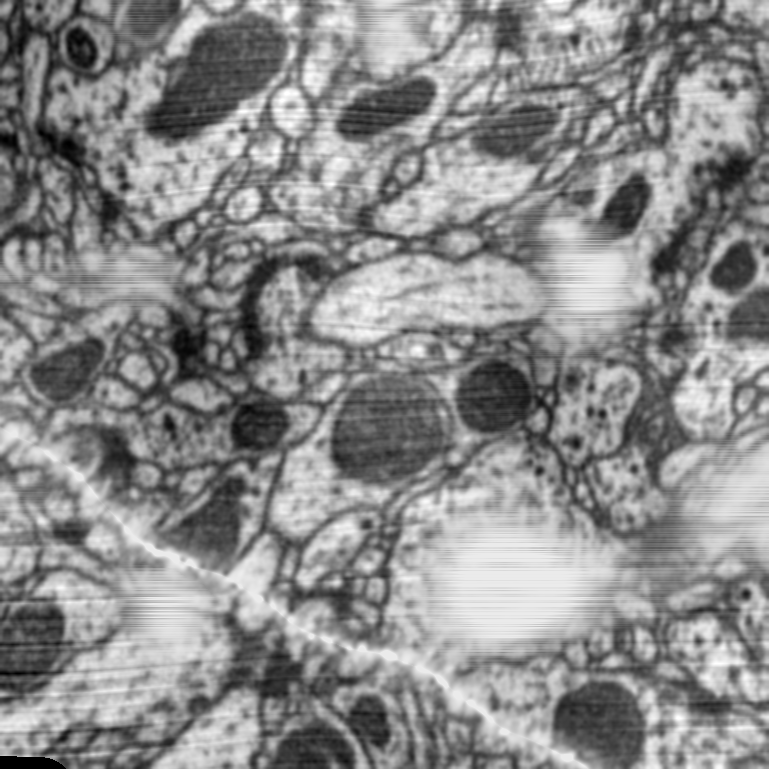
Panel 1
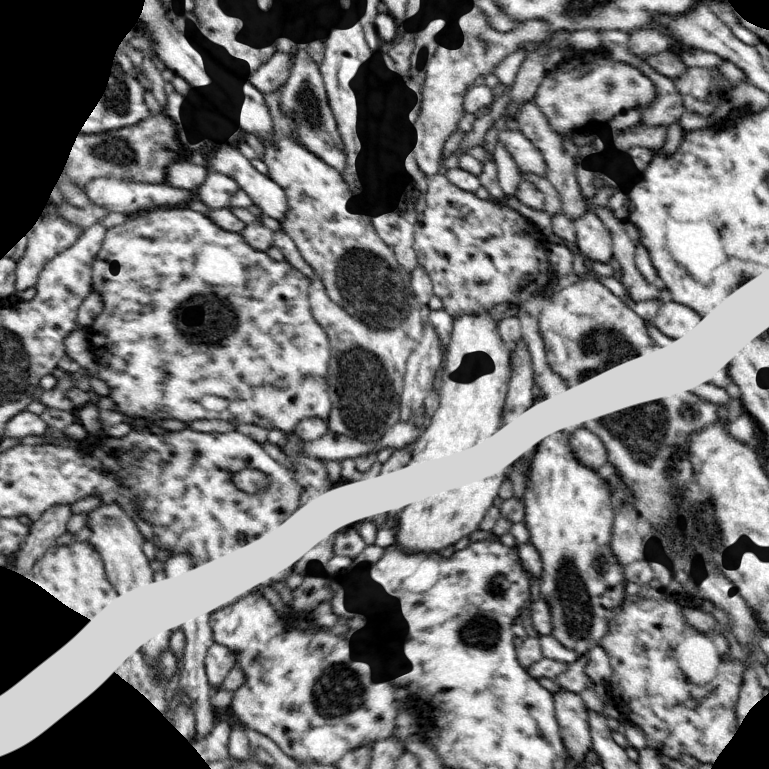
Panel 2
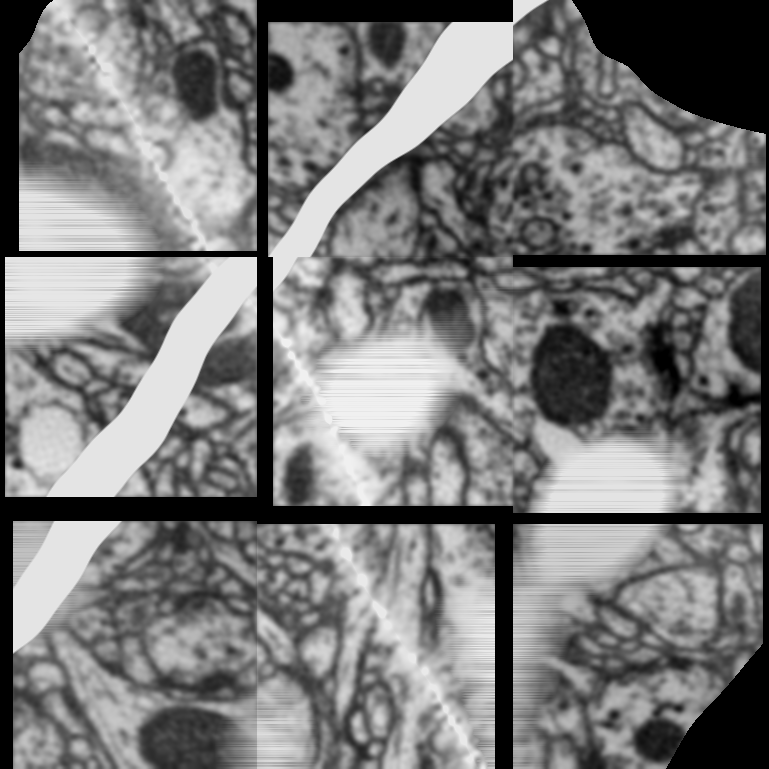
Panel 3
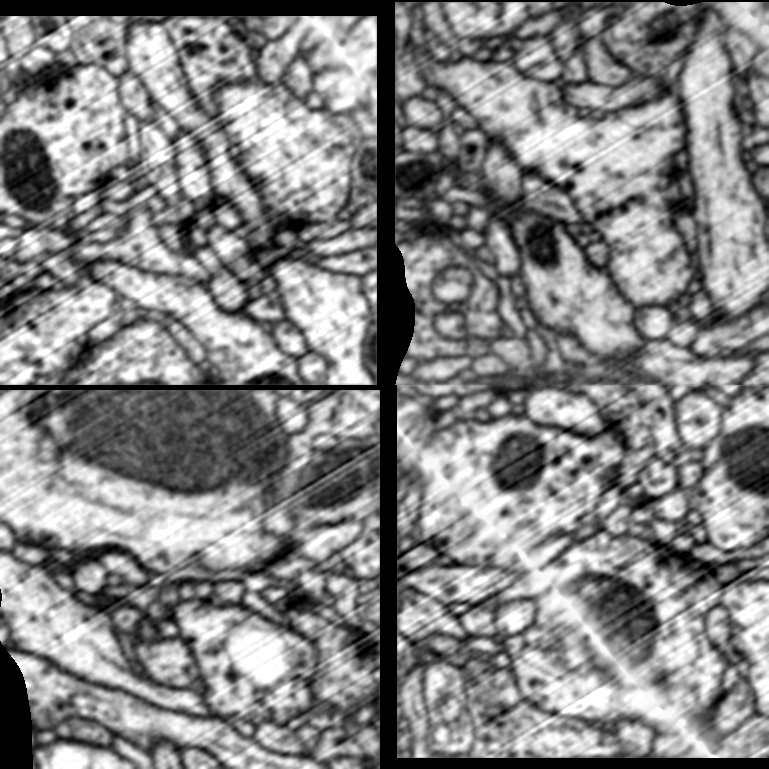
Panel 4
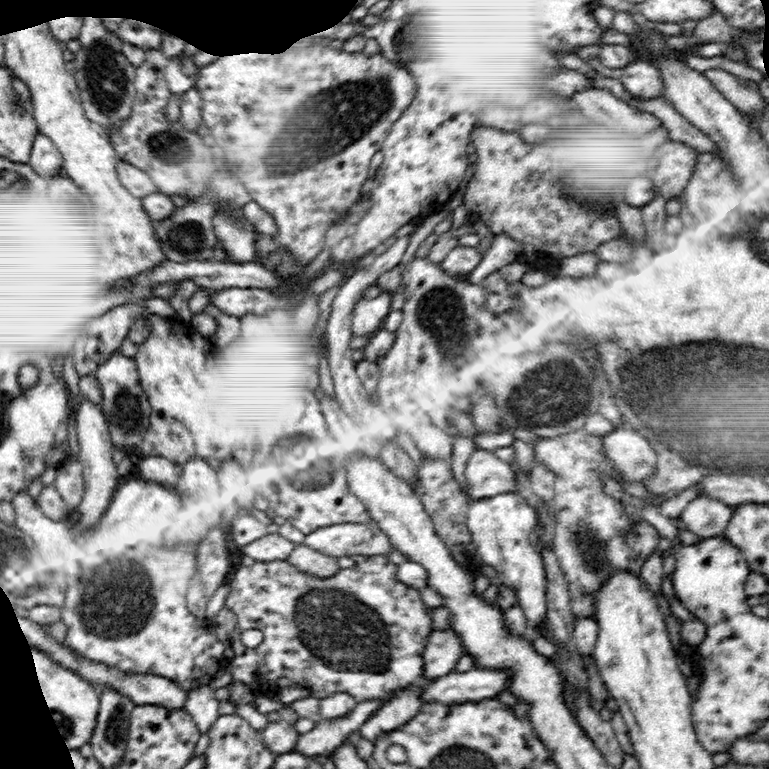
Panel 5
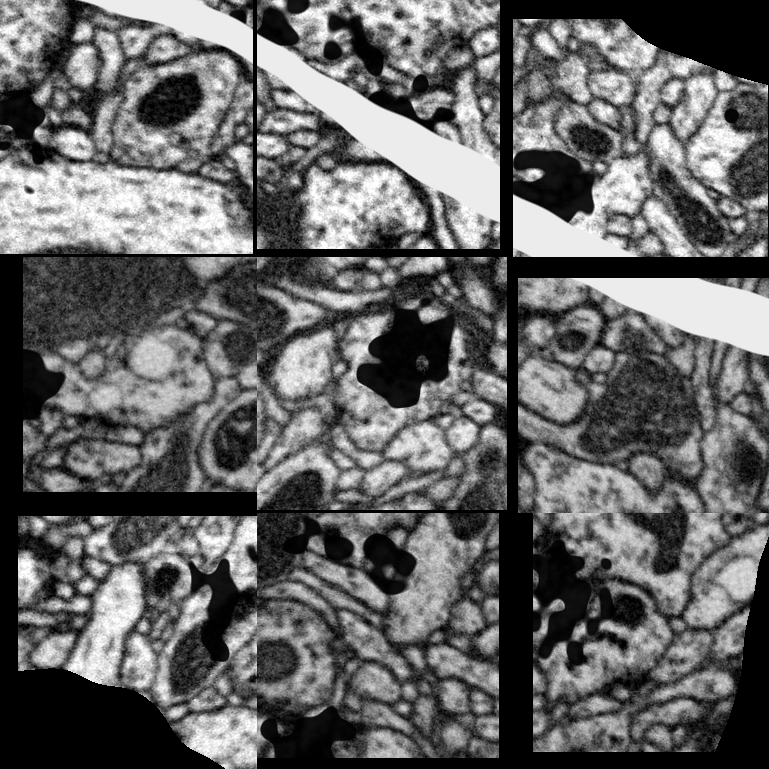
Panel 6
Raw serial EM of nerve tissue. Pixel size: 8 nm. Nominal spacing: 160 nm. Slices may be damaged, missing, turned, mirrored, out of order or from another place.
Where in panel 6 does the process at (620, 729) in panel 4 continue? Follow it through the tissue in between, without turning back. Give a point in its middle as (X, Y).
(377, 481)

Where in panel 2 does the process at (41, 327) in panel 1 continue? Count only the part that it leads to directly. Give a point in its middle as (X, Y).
(466, 50)

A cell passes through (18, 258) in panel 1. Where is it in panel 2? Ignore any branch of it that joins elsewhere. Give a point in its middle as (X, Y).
(700, 28)

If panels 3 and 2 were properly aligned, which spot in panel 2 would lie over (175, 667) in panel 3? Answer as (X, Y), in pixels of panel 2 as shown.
(609, 73)

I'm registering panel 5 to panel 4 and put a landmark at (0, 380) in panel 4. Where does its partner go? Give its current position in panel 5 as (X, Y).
(446, 117)

